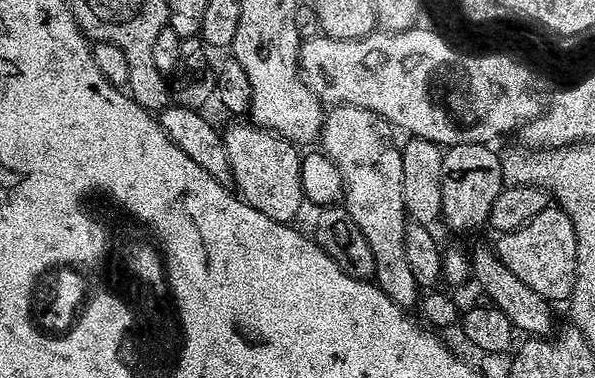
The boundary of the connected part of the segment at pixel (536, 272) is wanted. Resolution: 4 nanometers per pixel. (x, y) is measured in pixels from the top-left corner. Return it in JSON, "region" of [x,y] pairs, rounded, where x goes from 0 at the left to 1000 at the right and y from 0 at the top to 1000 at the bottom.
{"region":[[[921,548],[909,569],[903,569],[881,606],[844,619],[837,630],[839,688],[882,749],[882,759],[896,759],[903,780],[928,802],[958,799],[966,783],[966,738],[973,717],[973,635],[960,571],[938,548]]]}

